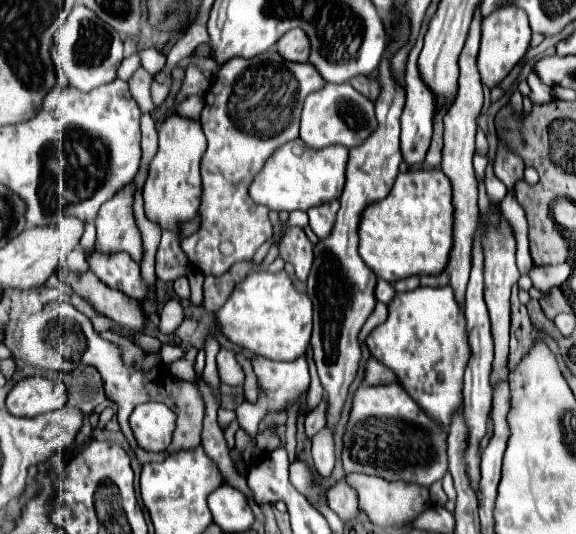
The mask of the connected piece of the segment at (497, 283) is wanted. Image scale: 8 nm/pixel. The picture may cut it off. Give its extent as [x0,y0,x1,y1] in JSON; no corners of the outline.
[484,218,520,388]

